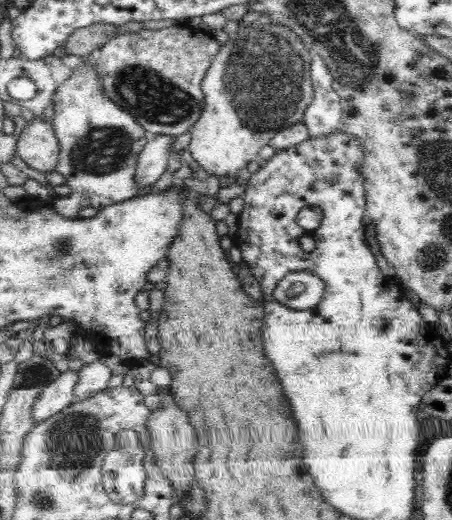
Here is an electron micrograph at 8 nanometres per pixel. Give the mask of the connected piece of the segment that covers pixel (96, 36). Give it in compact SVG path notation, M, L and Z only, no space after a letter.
M96 22L88 27L77 30L70 35L66 42L66 55L87 56L95 48L102 48L110 39L113 39L118 32L118 26L108 25L104 22Z

